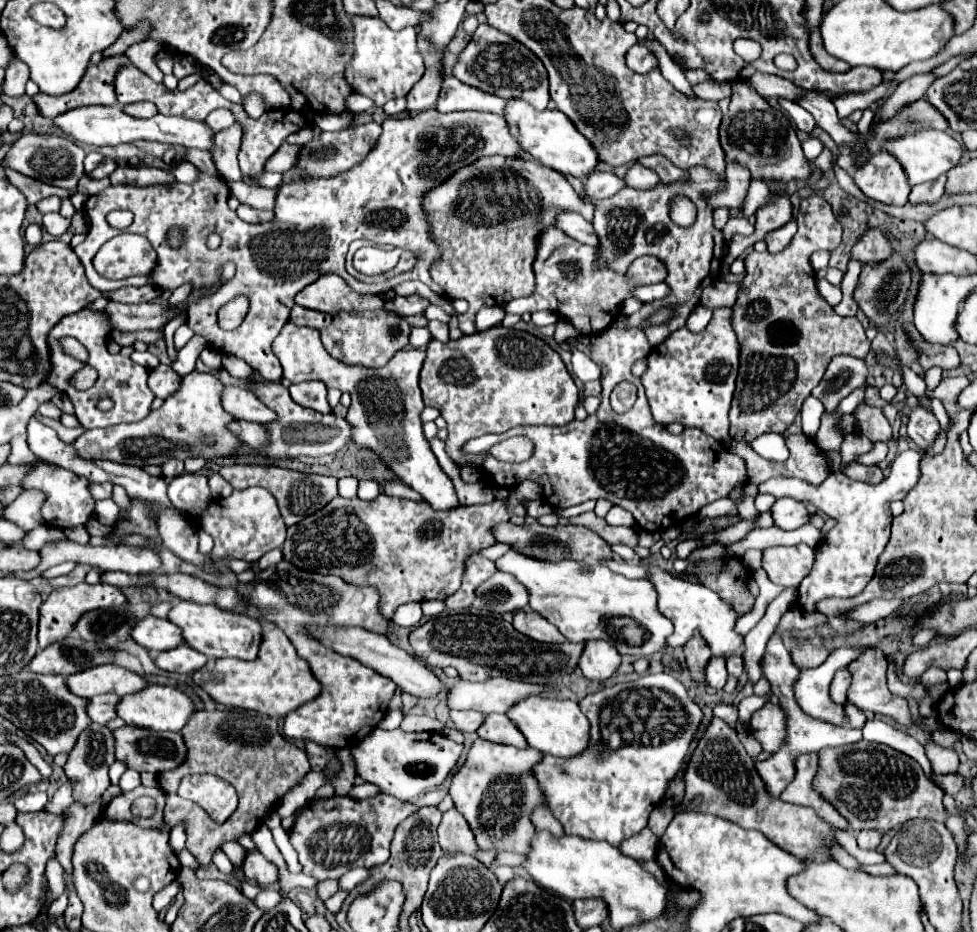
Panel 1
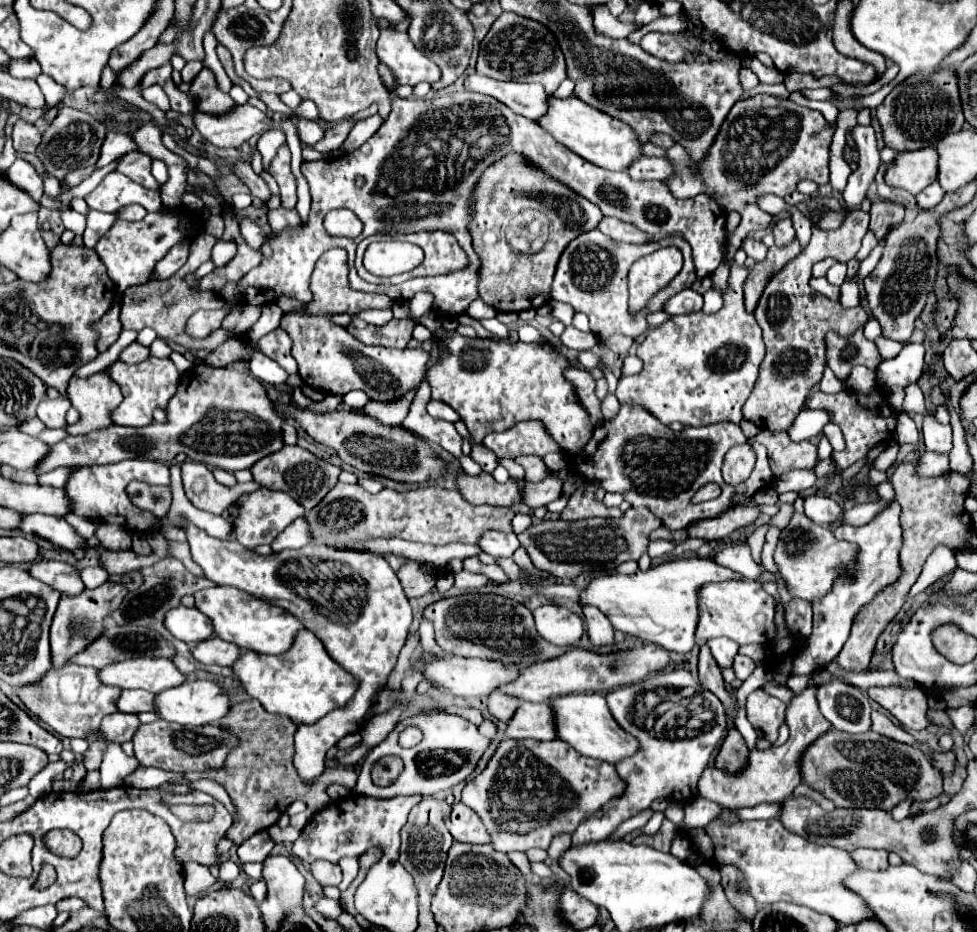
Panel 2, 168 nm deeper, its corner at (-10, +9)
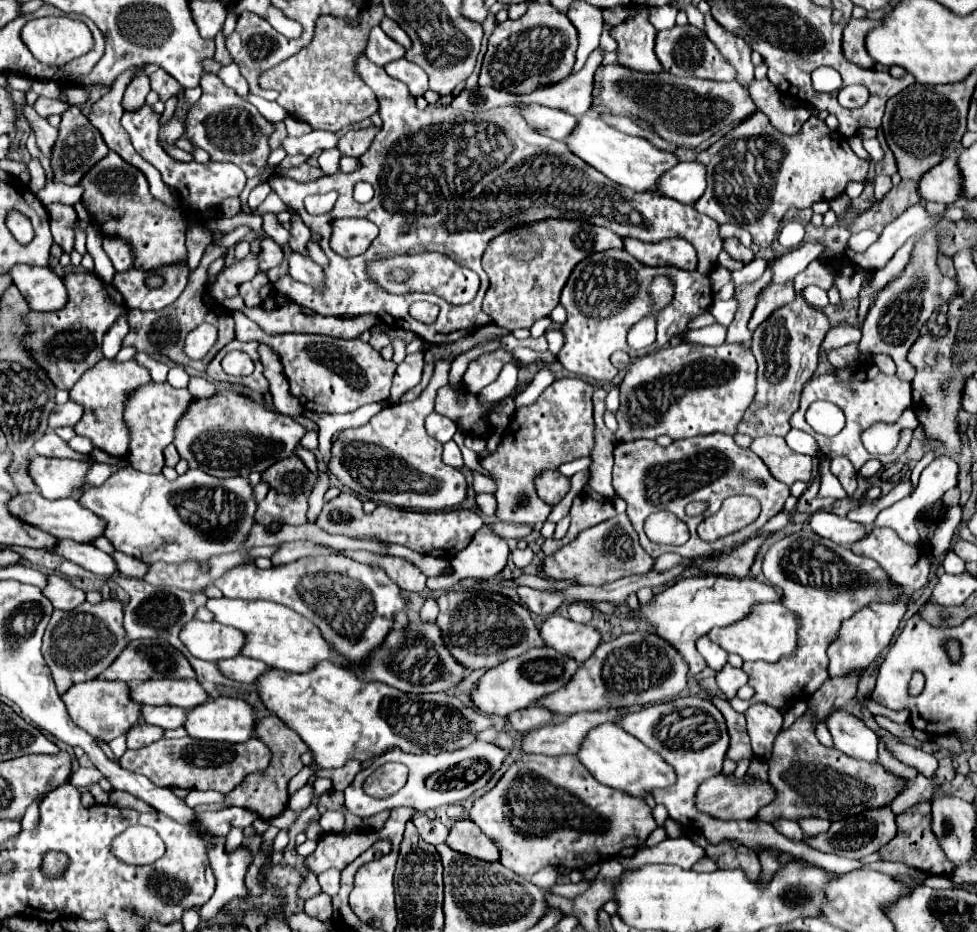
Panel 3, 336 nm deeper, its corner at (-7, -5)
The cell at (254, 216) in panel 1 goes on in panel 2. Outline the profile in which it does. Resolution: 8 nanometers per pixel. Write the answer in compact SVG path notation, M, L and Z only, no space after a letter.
M277 207L277 209L267 209L267 221L269 221L273 231L281 231L287 225L299 225L301 219L299 219L295 209Z

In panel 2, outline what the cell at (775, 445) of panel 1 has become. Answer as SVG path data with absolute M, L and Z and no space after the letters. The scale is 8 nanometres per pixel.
M803 409L793 425L787 429L791 435L791 441L803 441L811 439L815 435L821 435L825 423L831 421L831 411L827 409Z

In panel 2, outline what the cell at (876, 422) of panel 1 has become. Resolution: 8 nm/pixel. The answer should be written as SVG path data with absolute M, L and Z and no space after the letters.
M855 367L851 371L851 377L845 381L845 387L855 389L857 393L871 393L871 389L879 387L879 385L875 379L875 371L865 369L865 367Z

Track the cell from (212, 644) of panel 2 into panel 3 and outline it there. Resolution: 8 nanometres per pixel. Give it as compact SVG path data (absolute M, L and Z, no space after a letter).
M244 655L218 661L218 667L226 677L230 677L234 681L240 681L240 683L256 683L260 675L264 675L266 671L272 669L266 663L250 659L250 657L244 657Z

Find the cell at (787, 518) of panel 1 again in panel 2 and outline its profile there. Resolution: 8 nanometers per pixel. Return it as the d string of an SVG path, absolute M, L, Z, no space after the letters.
M807 493L803 497L803 507L805 507L805 515L819 523L819 525L827 525L827 523L833 523L841 517L841 507L837 501L825 497L825 495L819 495L819 493Z

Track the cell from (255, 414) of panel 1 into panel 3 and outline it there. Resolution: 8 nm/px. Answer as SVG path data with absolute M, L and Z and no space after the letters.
M452 361L436 363L436 373L430 379L430 385L412 403L388 405L366 425L342 431L332 445L332 475L364 499L396 505L400 509L442 511L458 507L466 499L466 477L462 471L442 461L442 445L424 429L426 415L434 411L436 389L448 385L450 363Z

